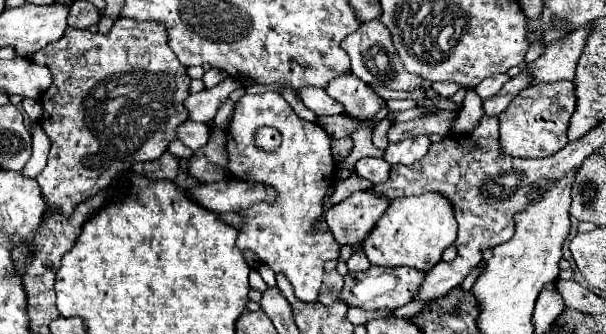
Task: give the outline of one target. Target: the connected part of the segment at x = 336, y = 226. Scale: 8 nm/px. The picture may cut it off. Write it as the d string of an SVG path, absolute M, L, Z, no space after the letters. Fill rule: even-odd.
M357 190L343 202L327 210L327 224L339 246L353 246L361 250L361 242L377 226L381 214L385 214L389 202L369 190Z

